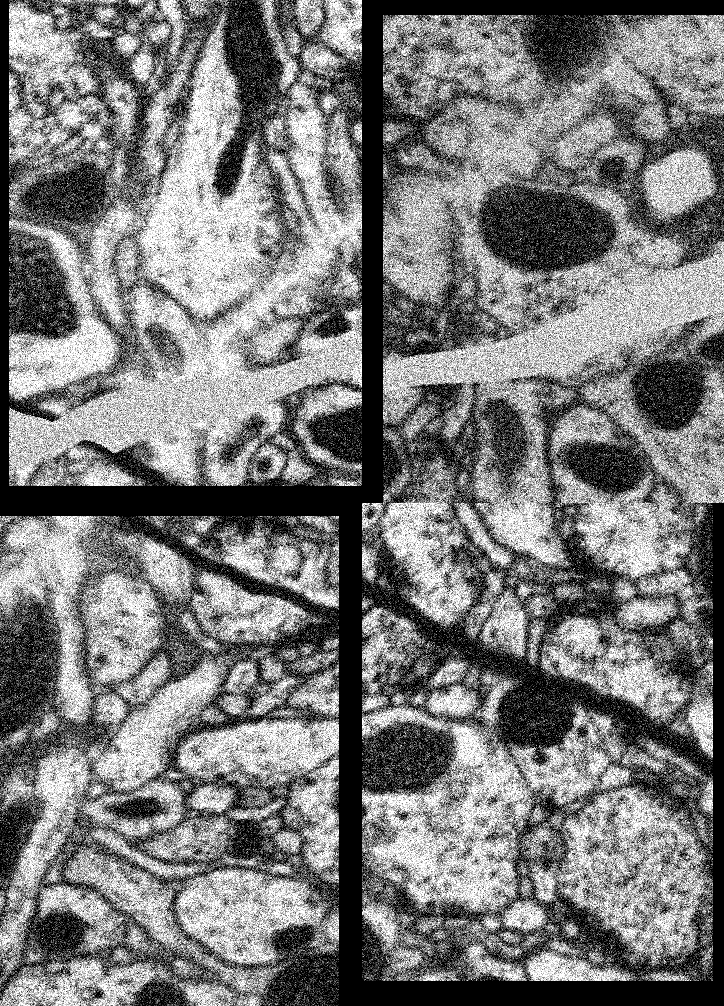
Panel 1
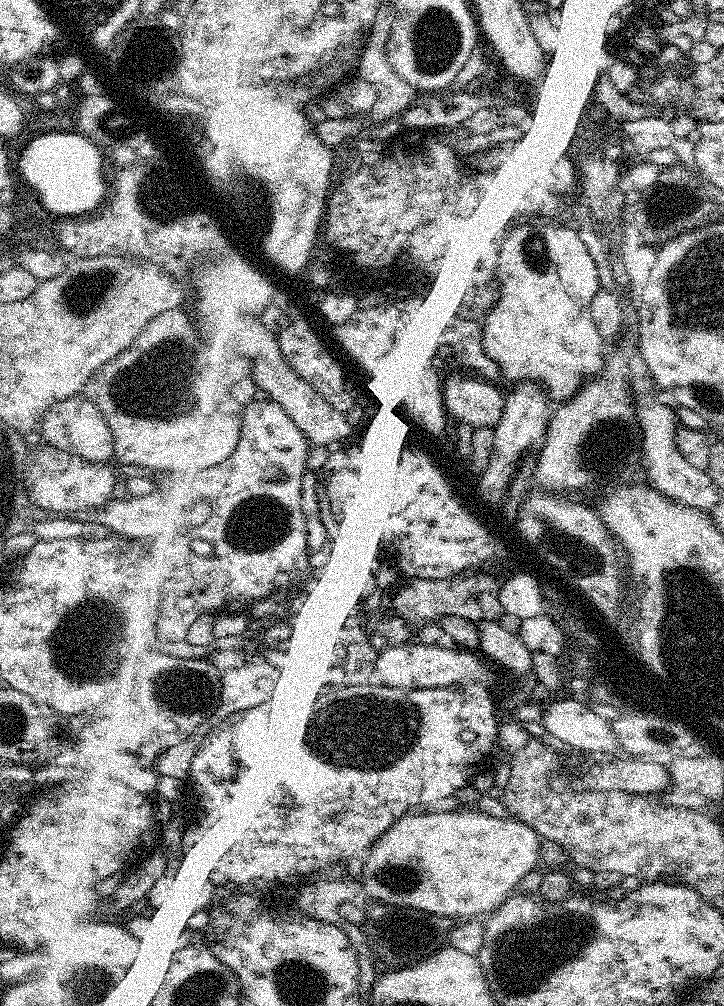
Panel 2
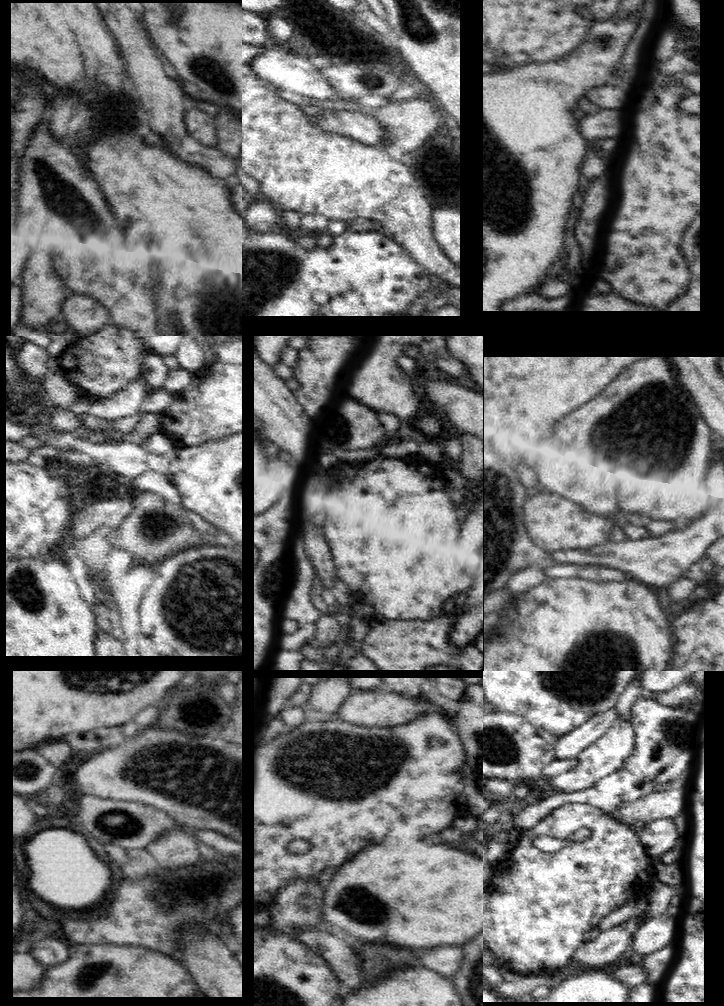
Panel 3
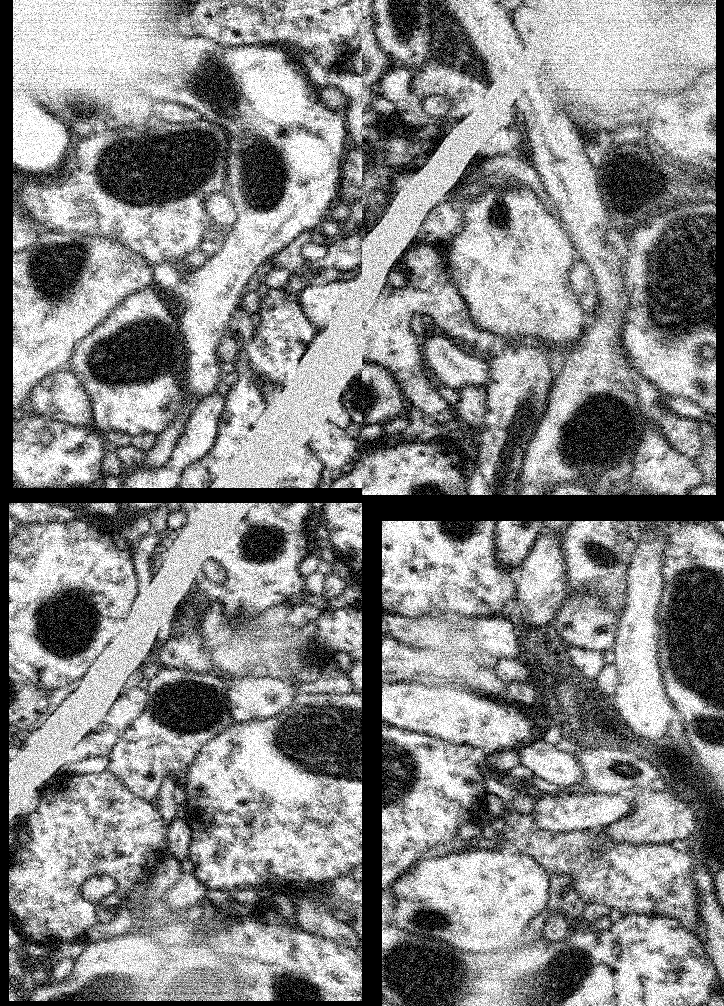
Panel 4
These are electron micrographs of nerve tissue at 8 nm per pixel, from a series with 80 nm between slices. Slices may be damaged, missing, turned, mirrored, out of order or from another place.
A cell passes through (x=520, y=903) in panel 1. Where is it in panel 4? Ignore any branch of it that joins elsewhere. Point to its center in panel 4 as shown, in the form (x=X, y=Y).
(x=190, y=890)

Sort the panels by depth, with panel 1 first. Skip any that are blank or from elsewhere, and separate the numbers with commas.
1, 4, 2, 3

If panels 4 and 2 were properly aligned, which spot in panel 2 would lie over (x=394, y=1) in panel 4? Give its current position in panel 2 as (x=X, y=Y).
(x=424, y=23)

